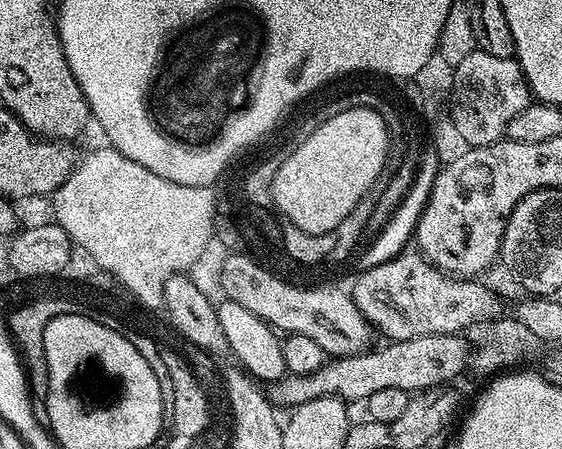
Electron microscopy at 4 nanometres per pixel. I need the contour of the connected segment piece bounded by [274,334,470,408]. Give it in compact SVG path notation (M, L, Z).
M430 334L429 336L419 336L418 338L406 338L404 341L391 341L382 350L359 352L350 356L341 356L329 359L319 368L318 371L311 372L310 375L294 376L289 375L276 385L276 396L274 402L277 407L286 406L293 408L298 405L312 401L314 398L324 396L337 396L346 402L368 399L370 394L382 390L383 387L397 387L406 389L408 393L427 392L430 388L438 388L452 382L452 379L470 364L470 344L463 335L457 334Z

